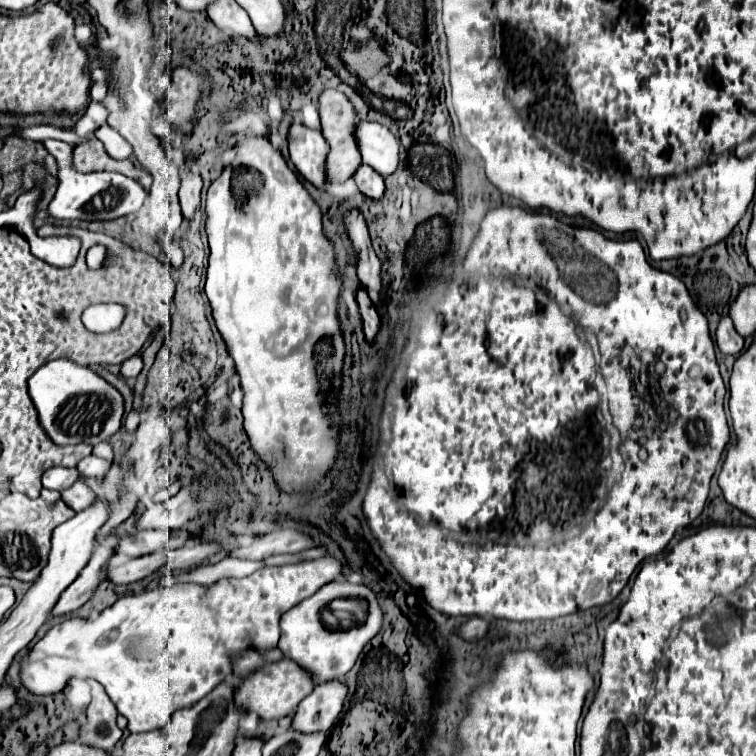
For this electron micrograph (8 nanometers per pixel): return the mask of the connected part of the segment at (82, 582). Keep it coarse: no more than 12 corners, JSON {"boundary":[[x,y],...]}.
{"boundary":[[98,546],[78,578],[62,592],[52,616],[88,602],[104,580],[112,547]]}

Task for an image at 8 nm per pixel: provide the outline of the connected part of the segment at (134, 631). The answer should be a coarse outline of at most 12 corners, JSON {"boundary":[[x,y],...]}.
{"boundary":[[334,558],[158,586],[50,628],[30,694],[94,678],[160,730],[274,648]]}

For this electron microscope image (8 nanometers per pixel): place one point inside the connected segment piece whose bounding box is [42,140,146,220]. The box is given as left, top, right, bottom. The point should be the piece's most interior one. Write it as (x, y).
(101, 196)

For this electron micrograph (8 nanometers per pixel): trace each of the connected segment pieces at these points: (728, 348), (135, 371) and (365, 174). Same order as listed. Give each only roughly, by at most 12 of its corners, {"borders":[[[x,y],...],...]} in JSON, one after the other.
{"borders":[[[728,316],[718,322],[716,344],[722,354],[738,356],[744,340]],[[130,356],[120,364],[122,378],[136,378],[142,358]],[[362,164],[352,178],[362,194],[382,198],[384,178]]]}

